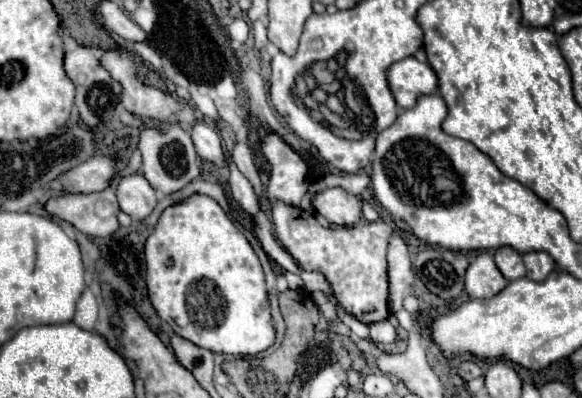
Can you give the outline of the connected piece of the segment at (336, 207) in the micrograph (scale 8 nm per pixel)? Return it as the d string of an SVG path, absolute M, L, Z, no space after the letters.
M326 188L314 196L314 208L330 224L354 226L362 220L362 202L344 188Z

